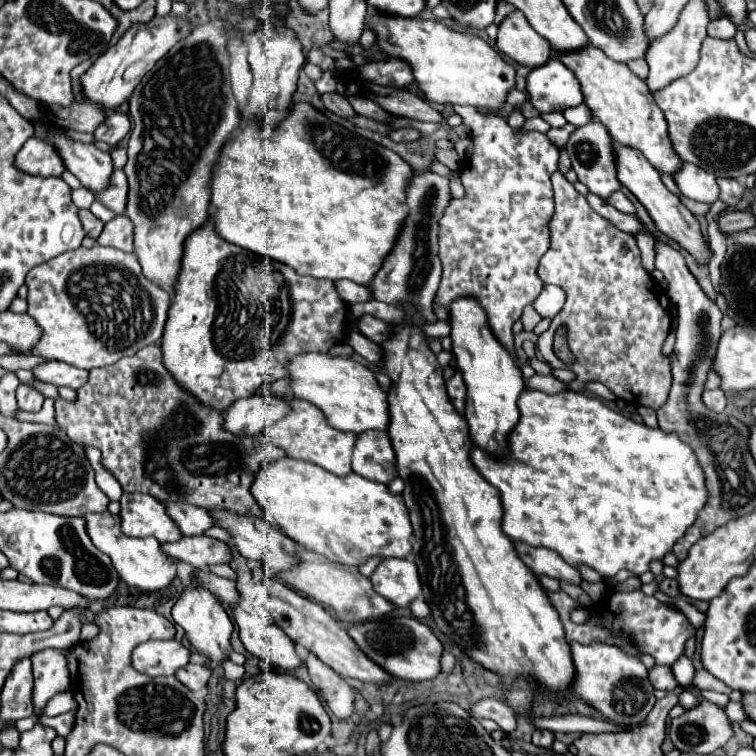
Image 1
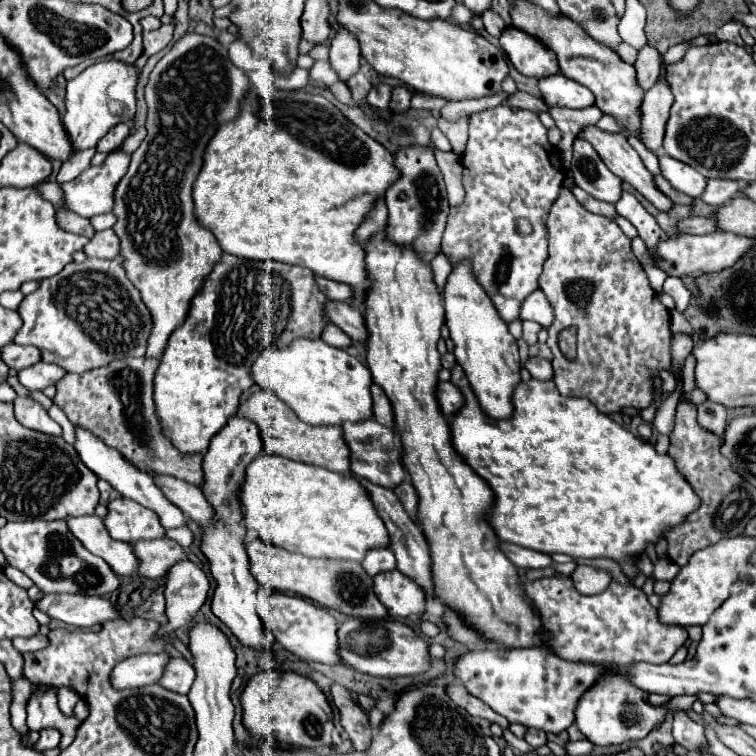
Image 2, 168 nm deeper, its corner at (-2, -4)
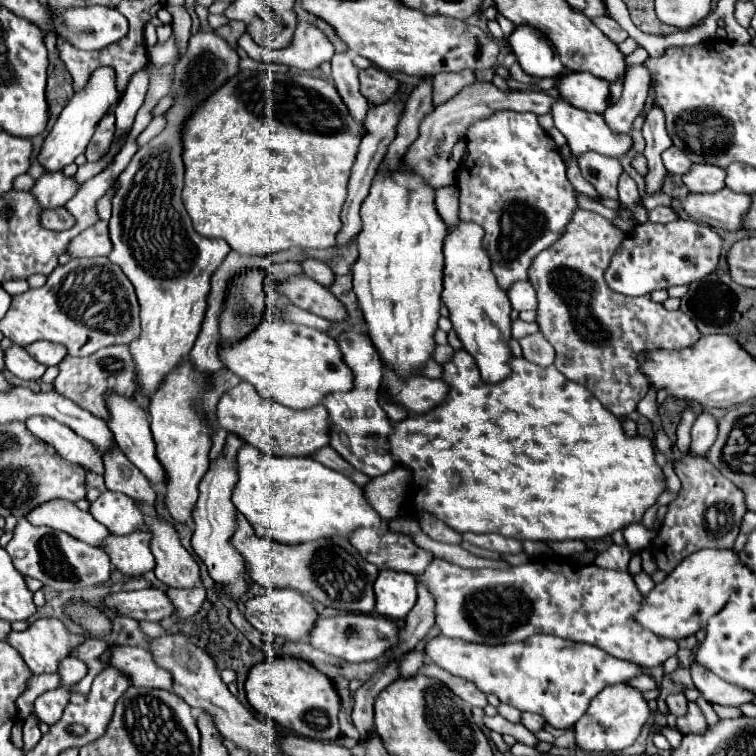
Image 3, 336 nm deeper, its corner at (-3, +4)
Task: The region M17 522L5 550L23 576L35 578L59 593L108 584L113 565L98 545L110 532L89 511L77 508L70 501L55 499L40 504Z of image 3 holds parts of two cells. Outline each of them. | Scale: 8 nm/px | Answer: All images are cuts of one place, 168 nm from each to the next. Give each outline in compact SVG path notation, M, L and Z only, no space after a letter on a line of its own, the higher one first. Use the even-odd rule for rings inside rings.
M49 500L28 512L26 520L33 526L49 526L70 534L90 546L98 546L110 535L107 528L92 517L89 511L81 510L70 501Z
M25 517L17 522L14 535L5 550L23 576L35 578L44 587L50 586L59 593L76 588L89 590L94 586L108 584L113 565L110 557L100 547L90 546L49 526L33 526Z

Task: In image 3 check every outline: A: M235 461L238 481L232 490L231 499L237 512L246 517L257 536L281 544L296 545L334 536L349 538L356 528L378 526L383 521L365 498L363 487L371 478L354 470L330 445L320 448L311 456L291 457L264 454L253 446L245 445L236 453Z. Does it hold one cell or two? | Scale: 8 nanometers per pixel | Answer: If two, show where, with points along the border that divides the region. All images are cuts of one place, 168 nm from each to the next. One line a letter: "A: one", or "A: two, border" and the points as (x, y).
A: two, border (310, 456), (331, 469), (343, 473), (362, 487)

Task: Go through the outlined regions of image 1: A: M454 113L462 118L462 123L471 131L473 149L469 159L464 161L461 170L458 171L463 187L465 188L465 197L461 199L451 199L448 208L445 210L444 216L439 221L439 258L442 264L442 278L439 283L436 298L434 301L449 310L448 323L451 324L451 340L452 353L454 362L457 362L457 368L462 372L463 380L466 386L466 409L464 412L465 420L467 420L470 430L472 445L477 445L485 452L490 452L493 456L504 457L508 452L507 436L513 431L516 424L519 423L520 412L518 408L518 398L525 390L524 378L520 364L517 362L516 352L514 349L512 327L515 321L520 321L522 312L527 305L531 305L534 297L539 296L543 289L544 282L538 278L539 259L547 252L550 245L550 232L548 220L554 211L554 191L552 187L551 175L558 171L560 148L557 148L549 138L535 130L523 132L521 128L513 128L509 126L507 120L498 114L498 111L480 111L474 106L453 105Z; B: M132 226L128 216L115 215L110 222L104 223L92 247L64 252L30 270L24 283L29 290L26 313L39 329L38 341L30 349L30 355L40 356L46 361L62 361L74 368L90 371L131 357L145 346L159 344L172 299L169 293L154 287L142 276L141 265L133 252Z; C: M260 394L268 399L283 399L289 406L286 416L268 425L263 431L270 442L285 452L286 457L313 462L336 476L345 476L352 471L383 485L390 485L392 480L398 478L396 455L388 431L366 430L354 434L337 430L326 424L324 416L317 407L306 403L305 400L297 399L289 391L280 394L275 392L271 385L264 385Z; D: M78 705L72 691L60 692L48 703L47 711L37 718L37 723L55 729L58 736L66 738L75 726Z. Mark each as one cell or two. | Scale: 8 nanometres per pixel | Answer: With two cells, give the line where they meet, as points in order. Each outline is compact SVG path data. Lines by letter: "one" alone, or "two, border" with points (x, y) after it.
A: two, border (447, 306), (457, 297), (472, 295), (486, 313), (488, 324), (494, 335), (515, 357)
B: two, border (95, 243), (114, 247), (132, 252)
C: two, border (356, 434), (351, 454), (352, 470)
D: two, border (75, 711), (71, 709), (52, 716), (45, 715)

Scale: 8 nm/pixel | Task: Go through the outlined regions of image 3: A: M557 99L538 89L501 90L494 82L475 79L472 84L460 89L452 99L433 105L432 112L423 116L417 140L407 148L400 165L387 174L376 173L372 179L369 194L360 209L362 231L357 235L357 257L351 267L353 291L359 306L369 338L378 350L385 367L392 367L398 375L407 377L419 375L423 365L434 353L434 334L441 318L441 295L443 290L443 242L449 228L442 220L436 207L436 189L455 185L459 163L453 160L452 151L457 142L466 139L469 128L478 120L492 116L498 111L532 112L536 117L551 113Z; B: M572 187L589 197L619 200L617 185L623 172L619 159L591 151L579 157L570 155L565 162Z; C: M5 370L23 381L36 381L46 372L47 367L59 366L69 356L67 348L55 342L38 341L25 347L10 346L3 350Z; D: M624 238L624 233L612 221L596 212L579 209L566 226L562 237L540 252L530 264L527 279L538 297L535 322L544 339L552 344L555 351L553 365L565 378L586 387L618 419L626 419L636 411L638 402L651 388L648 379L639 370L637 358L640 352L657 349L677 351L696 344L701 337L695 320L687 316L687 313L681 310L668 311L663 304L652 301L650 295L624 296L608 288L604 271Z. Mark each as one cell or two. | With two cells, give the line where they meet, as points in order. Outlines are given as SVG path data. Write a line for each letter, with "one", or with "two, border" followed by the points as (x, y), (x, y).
A: two, border (402, 160), (407, 167), (419, 174), (435, 189)
B: two, border (578, 157), (578, 170), (599, 196)
C: two, border (25, 347), (24, 349), (33, 358), (46, 367)
D: one

